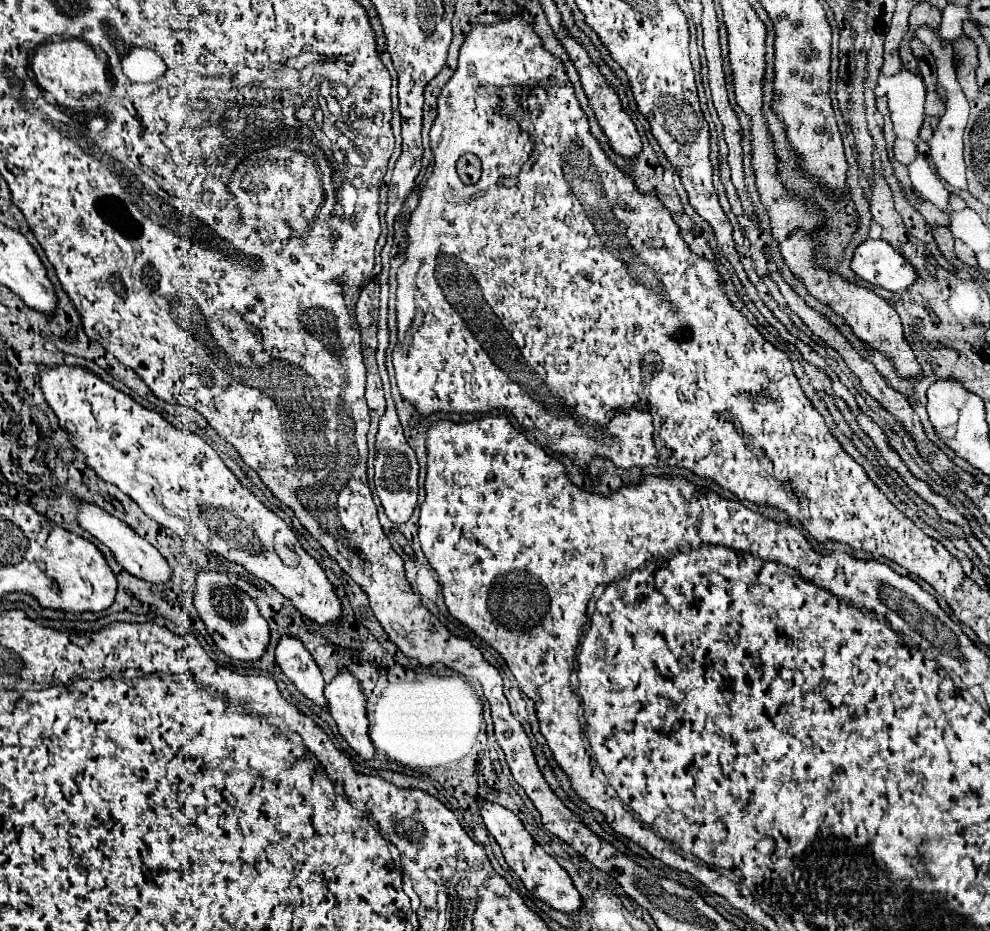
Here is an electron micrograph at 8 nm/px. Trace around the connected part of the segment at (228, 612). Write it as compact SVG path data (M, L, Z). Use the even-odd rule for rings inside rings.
M198 570L196 574L196 588L192 592L192 600L194 606L208 630L208 634L212 636L214 644L232 658L238 660L258 660L268 644L268 622L260 616L254 600L250 600L250 596L246 596L246 592L242 592L240 588L232 586L232 582L228 580L228 576L224 572L216 572L216 570Z

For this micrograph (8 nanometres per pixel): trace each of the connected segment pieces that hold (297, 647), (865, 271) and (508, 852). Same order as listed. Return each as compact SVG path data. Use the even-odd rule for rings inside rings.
M282 636L276 644L276 662L306 698L310 698L318 706L326 706L320 668L310 656L310 652L304 648L302 640L296 640L294 636Z
M864 240L852 258L852 270L870 284L904 294L916 282L916 270L884 240Z
M480 800L478 810L480 810L480 816L484 820L486 830L500 844L506 864L520 876L522 884L526 886L526 890L532 896L544 900L548 906L562 910L562 912L576 912L582 906L582 898L580 898L578 890L574 888L568 872L542 850L542 846L530 836L530 832L522 826L520 818L514 812L510 812L508 808L504 808L500 804L492 804L488 800Z

